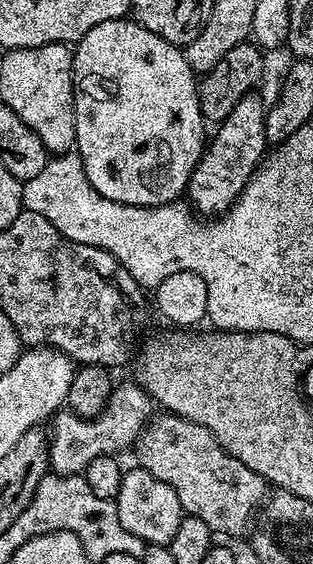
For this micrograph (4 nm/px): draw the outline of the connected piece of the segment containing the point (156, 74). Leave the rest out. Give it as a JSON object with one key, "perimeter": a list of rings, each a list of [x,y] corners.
{"perimeter":[[[131,17],[106,20],[106,24],[98,24],[94,28],[90,28],[90,32],[86,32],[86,36],[82,36],[80,41],[75,43],[72,55],[72,91],[76,97],[76,144],[74,150],[82,160],[86,180],[90,180],[90,184],[99,194],[106,196],[106,200],[114,200],[118,204],[127,206],[165,206],[177,201],[187,191],[190,176],[206,149],[206,134],[204,138],[206,123],[200,107],[198,75],[190,68],[187,53],[181,47],[162,40],[162,36],[150,32]]]}

